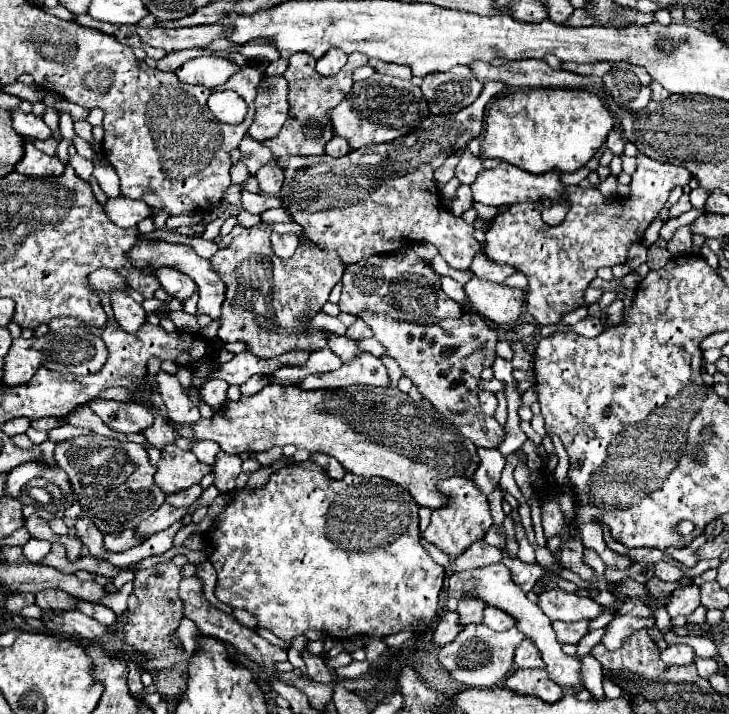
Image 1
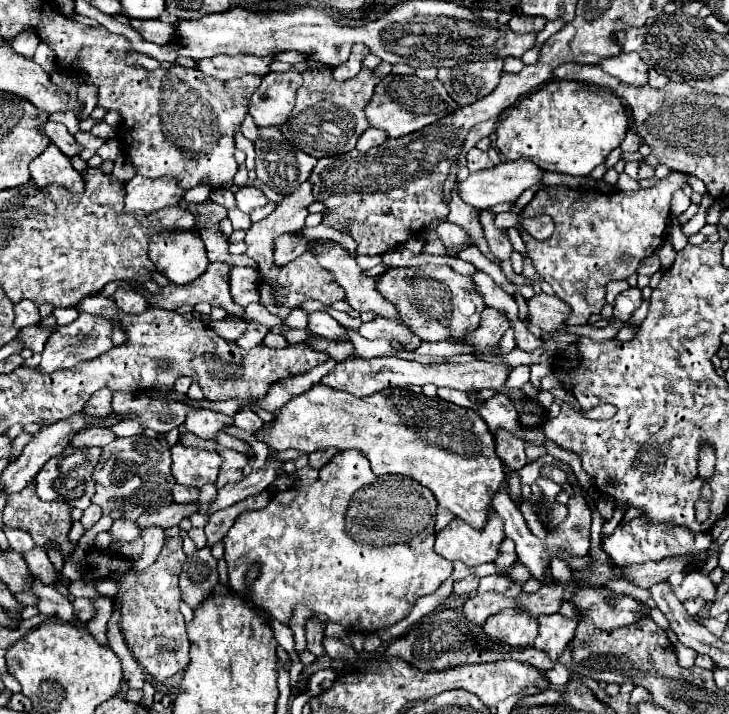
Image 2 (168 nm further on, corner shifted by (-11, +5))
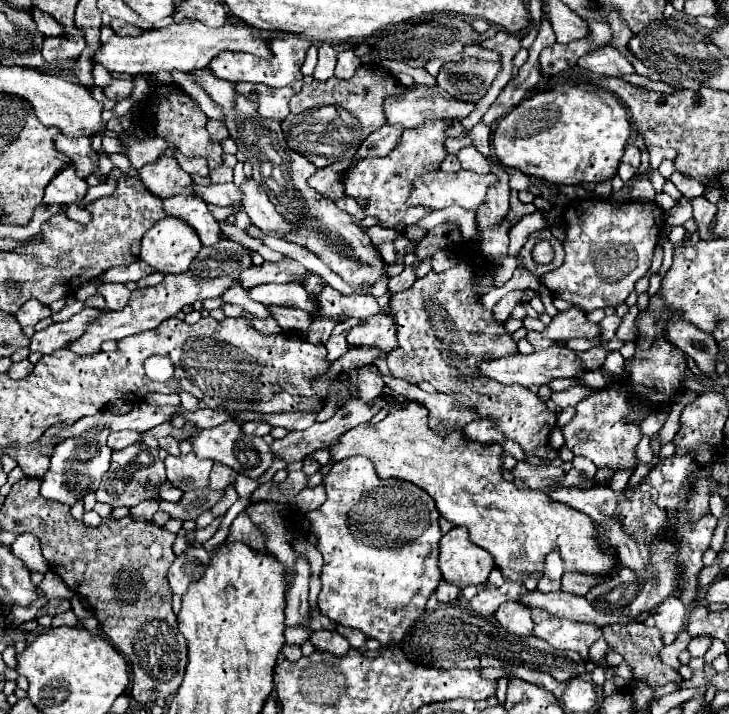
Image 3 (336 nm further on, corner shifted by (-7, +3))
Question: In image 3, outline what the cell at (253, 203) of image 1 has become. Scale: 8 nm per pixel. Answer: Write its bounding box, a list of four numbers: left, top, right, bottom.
[190,182,240,206]

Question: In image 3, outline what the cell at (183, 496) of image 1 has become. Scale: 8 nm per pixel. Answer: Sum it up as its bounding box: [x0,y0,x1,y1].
[158,482,182,502]

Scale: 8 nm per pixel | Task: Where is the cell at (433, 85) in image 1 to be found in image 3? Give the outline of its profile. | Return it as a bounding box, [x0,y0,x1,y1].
[438,58,502,102]

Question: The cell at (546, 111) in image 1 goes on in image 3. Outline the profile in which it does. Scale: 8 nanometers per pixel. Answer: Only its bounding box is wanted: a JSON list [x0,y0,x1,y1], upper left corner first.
[492,81,630,186]

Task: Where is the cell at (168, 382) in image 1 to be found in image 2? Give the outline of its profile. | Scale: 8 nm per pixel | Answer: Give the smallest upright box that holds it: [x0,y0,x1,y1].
[186,408,232,440]

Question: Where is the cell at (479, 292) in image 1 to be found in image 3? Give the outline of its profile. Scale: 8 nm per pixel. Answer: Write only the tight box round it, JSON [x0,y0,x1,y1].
[542,308,600,342]

